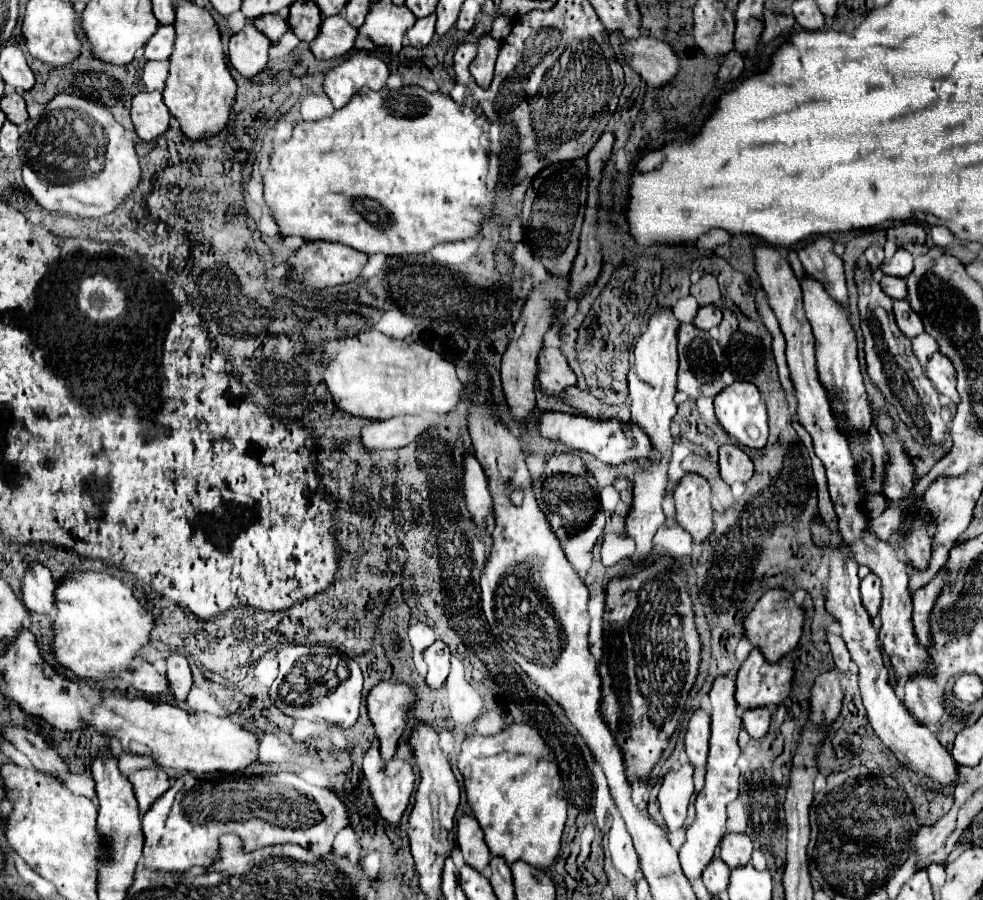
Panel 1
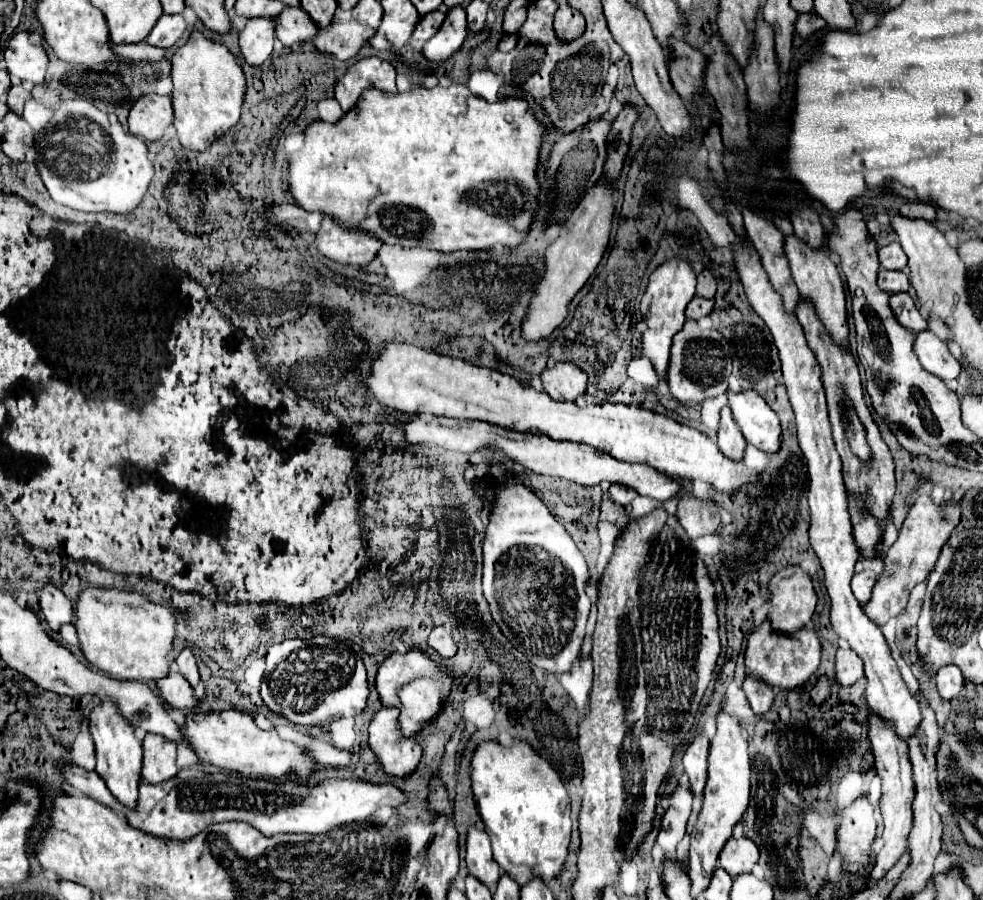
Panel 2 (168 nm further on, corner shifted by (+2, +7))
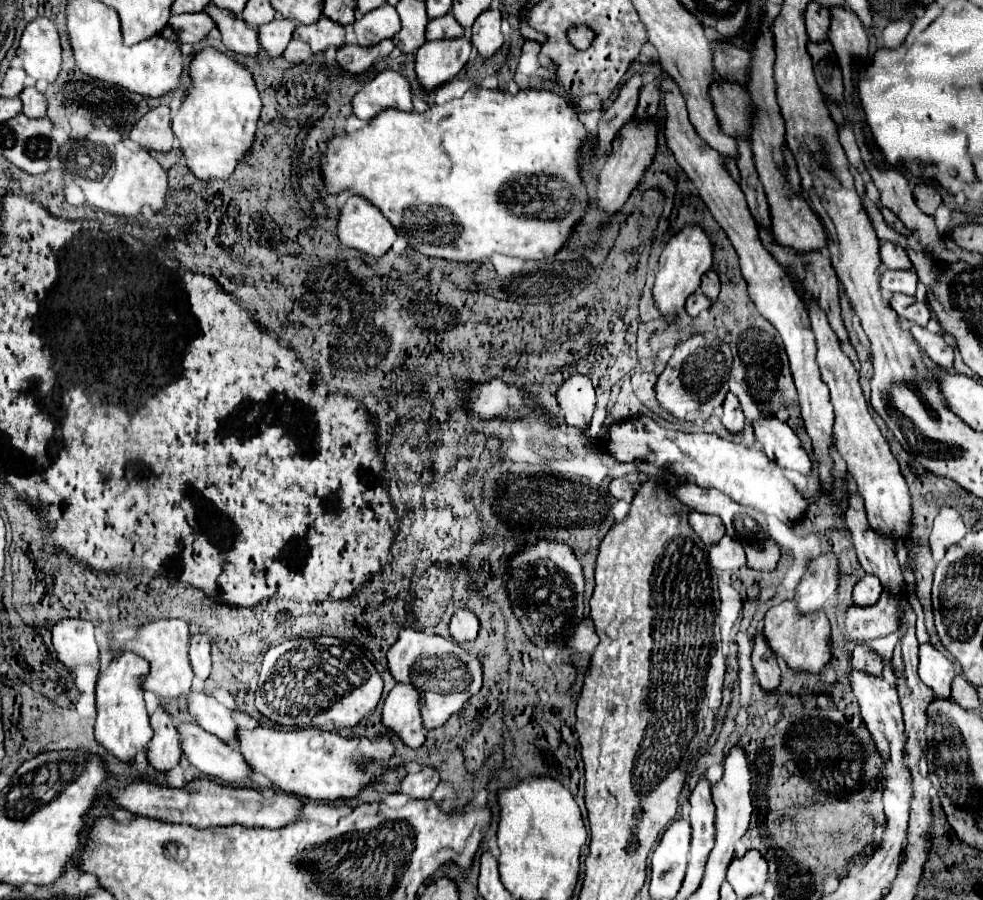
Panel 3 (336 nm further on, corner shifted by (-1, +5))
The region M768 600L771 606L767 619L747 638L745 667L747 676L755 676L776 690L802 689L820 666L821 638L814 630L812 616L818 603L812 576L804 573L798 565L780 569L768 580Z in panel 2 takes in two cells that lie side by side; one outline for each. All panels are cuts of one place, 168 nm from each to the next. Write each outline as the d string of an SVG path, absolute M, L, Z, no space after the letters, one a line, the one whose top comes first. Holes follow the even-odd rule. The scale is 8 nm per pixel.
M798 565L786 566L768 580L767 592L771 606L767 611L766 621L770 621L773 631L791 636L799 629L811 627L812 616L818 603L811 575L804 573Z
M764 621L749 634L746 645L746 675L755 676L775 691L802 689L802 685L807 683L820 666L822 642L813 626L799 629L797 633L789 636L773 631L770 621Z

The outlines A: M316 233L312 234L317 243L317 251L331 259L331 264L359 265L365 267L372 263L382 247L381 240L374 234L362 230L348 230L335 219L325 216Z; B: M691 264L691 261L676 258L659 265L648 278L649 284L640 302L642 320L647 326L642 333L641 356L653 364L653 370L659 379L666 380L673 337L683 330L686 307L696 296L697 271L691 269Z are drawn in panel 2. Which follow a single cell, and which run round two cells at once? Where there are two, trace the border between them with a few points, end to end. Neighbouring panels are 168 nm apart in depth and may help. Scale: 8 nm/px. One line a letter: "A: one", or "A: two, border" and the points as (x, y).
A: one
B: one

